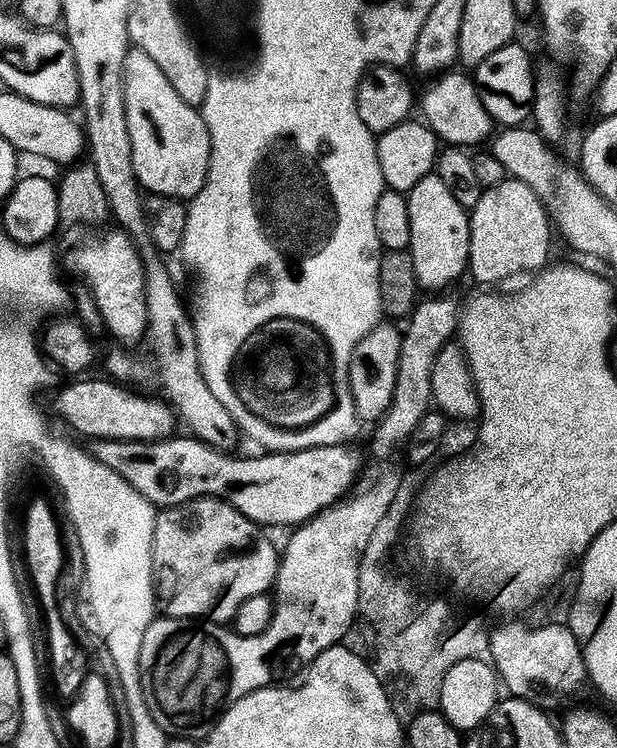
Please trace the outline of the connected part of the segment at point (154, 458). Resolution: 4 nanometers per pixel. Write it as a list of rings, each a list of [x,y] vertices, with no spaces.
[[[191,434],[173,435],[167,440],[92,440],[92,452],[90,448],[91,459],[97,464],[106,466],[109,472],[116,475],[116,479],[126,482],[134,490],[138,490],[138,494],[142,494],[142,498],[146,498],[146,502],[150,502],[153,508],[163,510],[173,508],[179,504],[185,504],[191,500],[200,500],[204,496],[212,496],[215,500],[226,500],[229,504],[233,504],[235,508],[246,518],[256,521],[261,526],[267,524],[292,524],[291,526],[299,526],[307,522],[310,518],[314,518],[322,510],[326,510],[332,504],[335,504],[349,495],[350,489],[357,483],[356,475],[360,472],[360,456],[356,452],[351,452],[351,447],[343,444],[335,444],[334,446],[318,446],[317,448],[307,448],[301,452],[264,452],[256,454],[260,456],[244,456],[239,460],[236,454],[221,452],[219,448],[212,448],[209,444],[203,444],[201,440],[197,440]]]

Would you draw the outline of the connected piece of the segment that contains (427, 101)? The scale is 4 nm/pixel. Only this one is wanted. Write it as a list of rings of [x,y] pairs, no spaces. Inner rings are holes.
[[[449,70],[441,72],[424,88],[424,93],[418,96],[418,112],[423,123],[436,135],[437,141],[448,146],[469,146],[480,144],[489,139],[494,132],[494,121],[482,106],[476,93],[475,79],[467,71]]]

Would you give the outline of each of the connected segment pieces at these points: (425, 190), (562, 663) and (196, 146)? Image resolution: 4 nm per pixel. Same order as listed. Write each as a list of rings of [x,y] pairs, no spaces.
[[[434,174],[422,178],[422,182],[418,182],[418,186],[414,186],[407,192],[408,209],[410,210],[410,242],[408,248],[412,254],[412,261],[414,262],[414,274],[416,280],[420,284],[421,289],[424,290],[448,290],[452,283],[459,278],[460,275],[465,275],[468,266],[468,251],[470,250],[470,222],[468,217],[470,215],[469,209],[462,207],[454,198],[454,194],[450,194],[450,189],[442,182],[442,178],[438,178]]]
[[[512,618],[509,624],[500,624],[491,629],[488,636],[488,650],[491,663],[494,665],[496,675],[509,688],[511,695],[518,700],[529,700],[545,710],[553,710],[563,702],[567,696],[572,696],[583,684],[586,684],[586,669],[584,656],[580,653],[580,643],[572,633],[567,623],[546,624],[542,628],[531,628],[528,624],[519,624],[519,619]]]
[[[132,48],[124,59],[124,105],[132,147],[132,165],[141,189],[177,198],[196,196],[204,185],[208,173],[208,159],[212,153],[210,134],[204,125],[203,115],[193,105],[178,98],[174,86],[166,82],[166,74],[162,74],[158,62],[154,62],[154,58],[150,58],[150,54],[146,54],[141,48]]]

